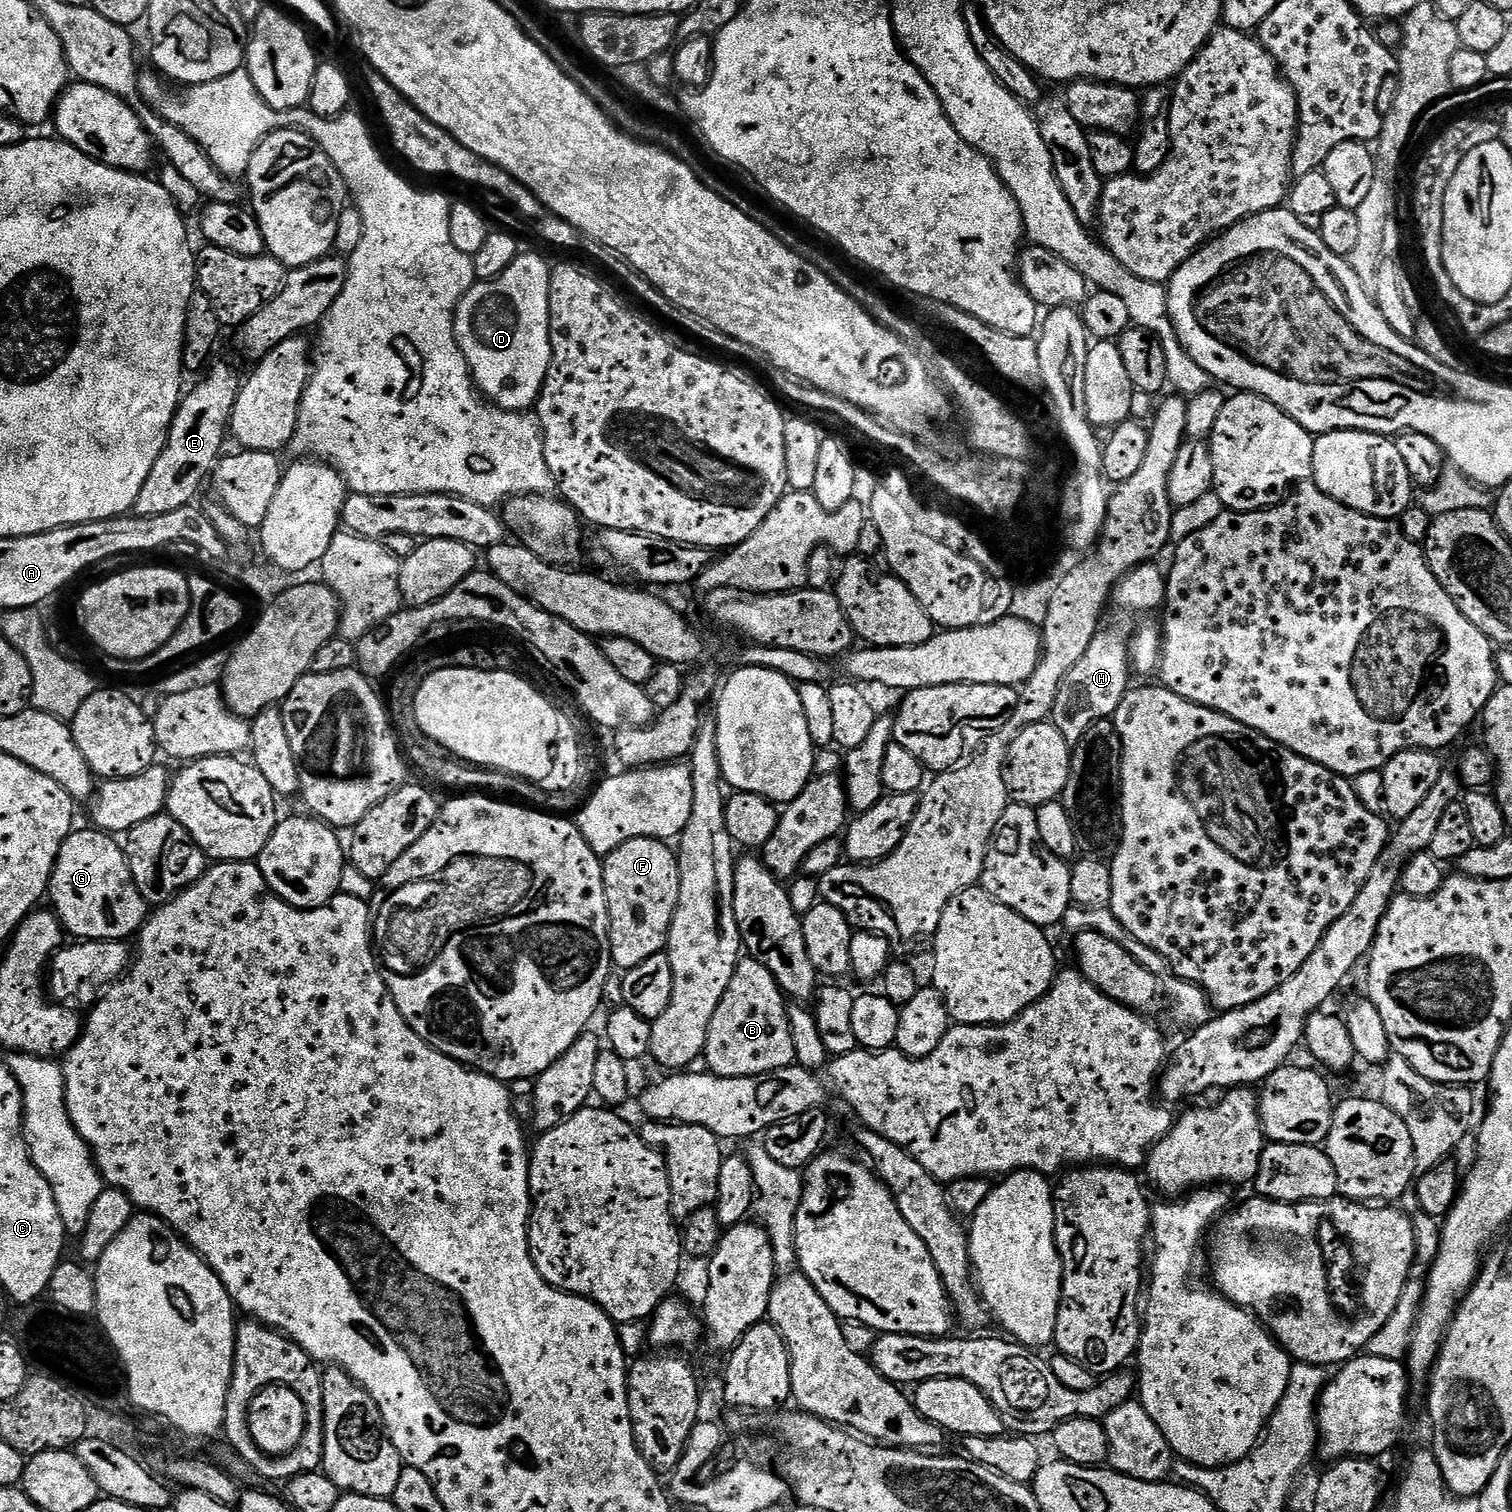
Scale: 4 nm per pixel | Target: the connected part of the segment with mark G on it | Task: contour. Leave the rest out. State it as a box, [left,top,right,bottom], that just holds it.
[46,826,150,941]

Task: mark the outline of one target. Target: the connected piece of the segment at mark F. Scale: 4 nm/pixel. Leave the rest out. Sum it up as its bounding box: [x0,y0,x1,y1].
[603,837,681,971]

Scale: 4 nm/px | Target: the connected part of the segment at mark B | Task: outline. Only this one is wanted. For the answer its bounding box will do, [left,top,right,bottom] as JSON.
[702,958,796,1078]

